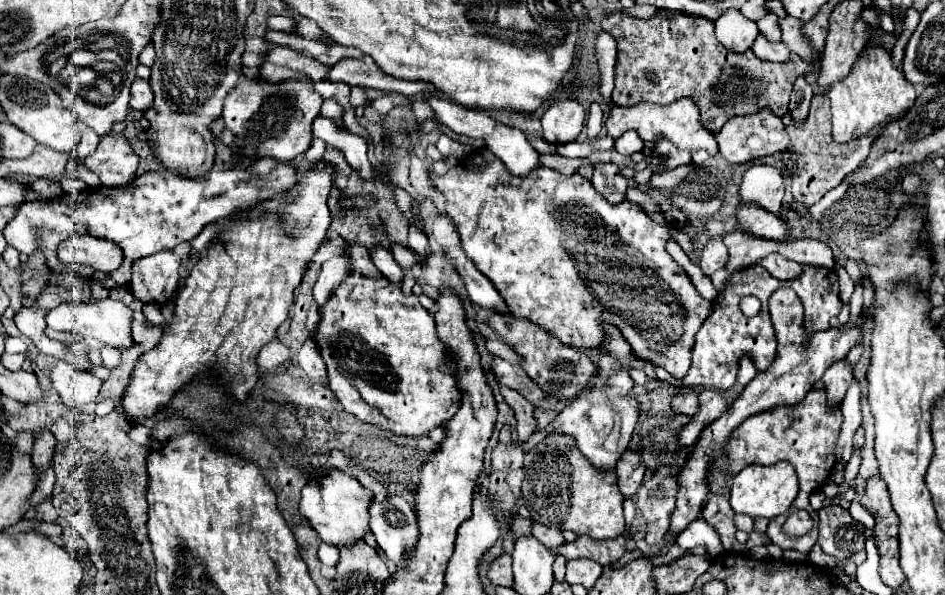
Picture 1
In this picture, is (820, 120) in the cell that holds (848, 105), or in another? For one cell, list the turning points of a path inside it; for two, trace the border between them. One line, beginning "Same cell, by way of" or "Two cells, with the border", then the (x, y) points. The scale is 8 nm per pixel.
Two cells, with the border (828, 94), (828, 97), (831, 101), (832, 139), (835, 142), (838, 142)

